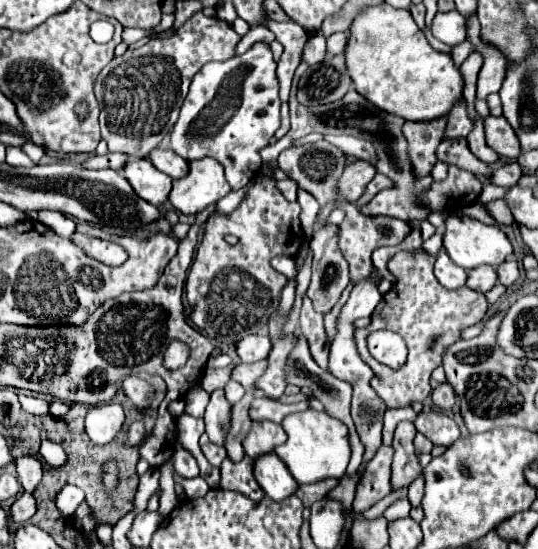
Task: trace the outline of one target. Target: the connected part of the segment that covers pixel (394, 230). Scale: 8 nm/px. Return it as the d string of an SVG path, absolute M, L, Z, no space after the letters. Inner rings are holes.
M342 205L342 209L346 211L346 219L340 225L340 249L350 263L350 279L358 283L360 279L366 279L372 271L372 251L380 245L398 245L410 233L410 225L396 217L366 217L354 205ZM384 227L388 229L388 233L382 231Z

